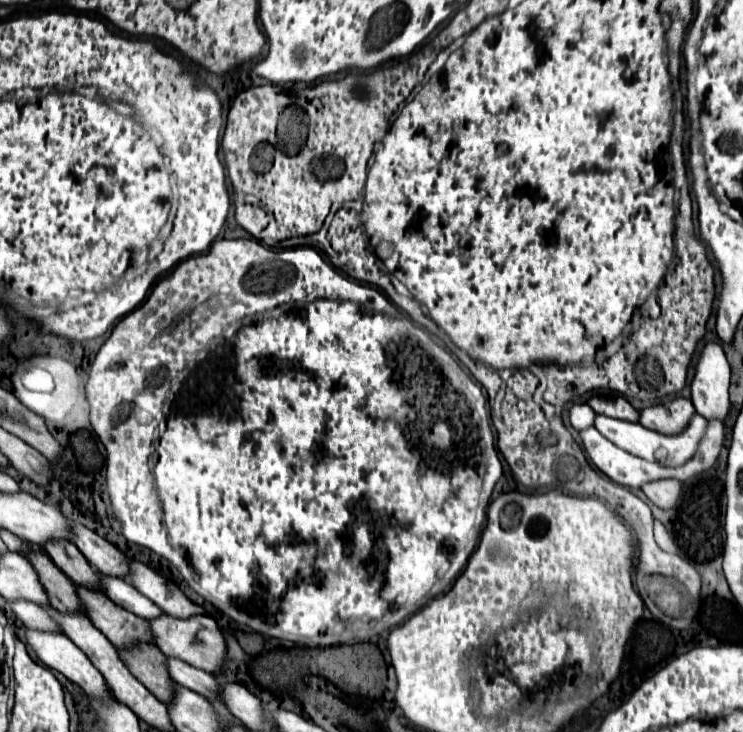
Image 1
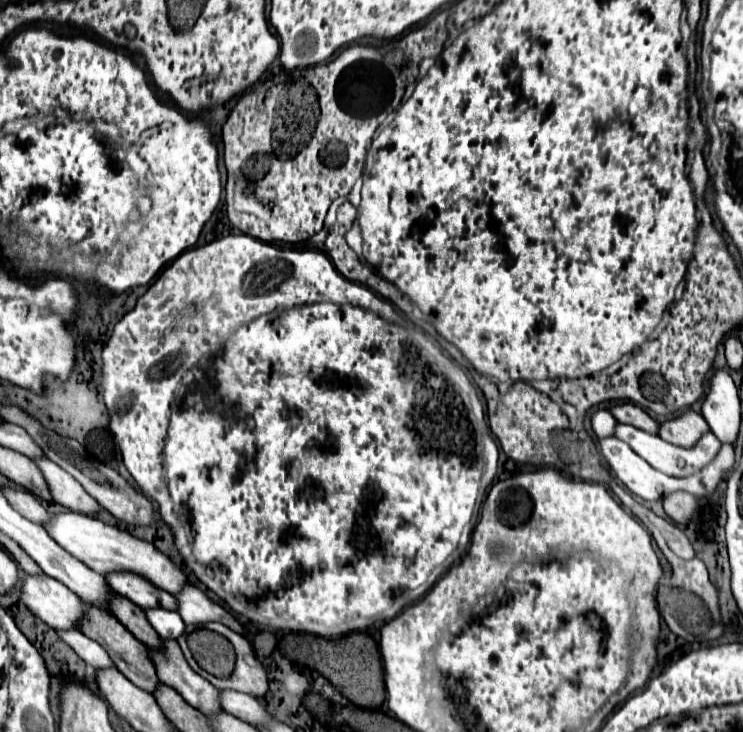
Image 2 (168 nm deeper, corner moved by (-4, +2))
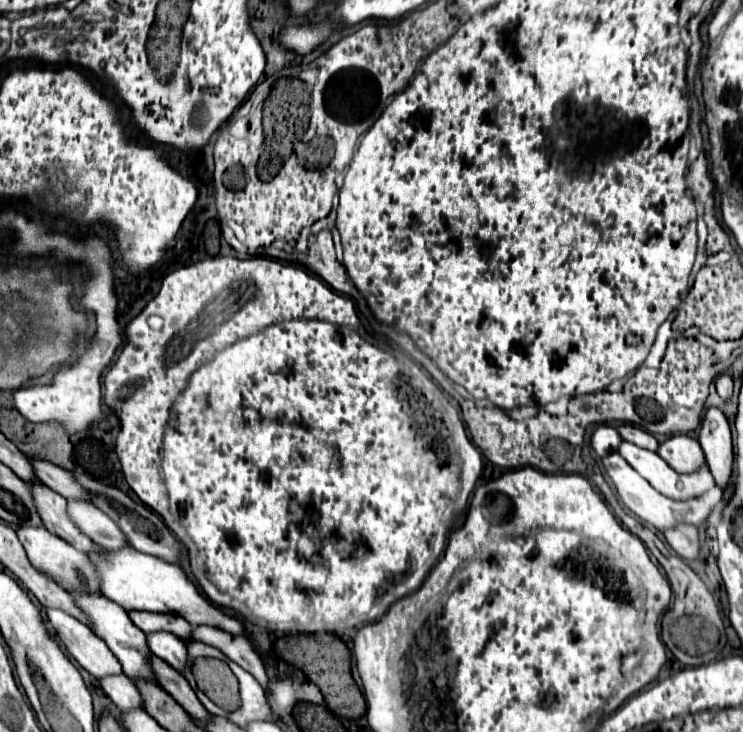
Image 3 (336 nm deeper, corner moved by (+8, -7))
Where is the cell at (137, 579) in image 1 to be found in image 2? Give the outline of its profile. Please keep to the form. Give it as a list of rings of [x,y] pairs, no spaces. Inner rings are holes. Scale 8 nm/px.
[[[186,584],[178,594],[178,614],[182,616],[182,620],[186,624],[196,624],[200,626],[200,622],[222,622],[228,628],[236,630],[238,634],[244,634],[242,624],[220,604],[212,602],[202,590],[198,590],[196,586]]]

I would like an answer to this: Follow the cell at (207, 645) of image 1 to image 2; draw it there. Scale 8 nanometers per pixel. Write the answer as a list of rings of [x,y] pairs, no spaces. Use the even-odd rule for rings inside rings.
[[[208,624],[208,628],[214,630],[214,632],[220,632],[222,636],[226,636],[232,642],[232,646],[236,650],[236,666],[234,666],[234,672],[230,676],[226,676],[226,678],[216,678],[216,676],[208,674],[206,670],[202,670],[196,664],[196,660],[192,658],[192,654],[190,654],[190,650],[186,646],[186,636],[182,634],[178,638],[178,644],[180,644],[182,652],[184,652],[186,662],[192,666],[192,670],[196,670],[200,676],[204,676],[216,688],[234,688],[234,690],[248,692],[248,694],[258,696],[258,698],[264,696],[266,690],[268,690],[268,676],[266,676],[260,660],[256,658],[256,654],[252,654],[254,652],[252,650],[252,644],[244,636],[240,636],[240,634],[232,632],[230,628],[226,628],[224,624]]]

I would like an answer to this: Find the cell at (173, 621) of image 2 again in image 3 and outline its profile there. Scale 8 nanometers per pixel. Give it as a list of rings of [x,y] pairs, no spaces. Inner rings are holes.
[[[160,631],[160,633],[148,635],[148,645],[158,659],[166,661],[178,673],[184,673],[188,665],[188,651],[186,651],[186,645],[180,643],[180,639],[174,639],[174,635]]]

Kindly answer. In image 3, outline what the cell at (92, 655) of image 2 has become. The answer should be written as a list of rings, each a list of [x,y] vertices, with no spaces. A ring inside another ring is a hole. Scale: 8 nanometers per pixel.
[[[126,675],[100,679],[100,685],[102,685],[104,693],[114,701],[114,705],[120,711],[144,709],[144,699],[140,697],[140,691],[138,691],[136,683],[130,681]]]

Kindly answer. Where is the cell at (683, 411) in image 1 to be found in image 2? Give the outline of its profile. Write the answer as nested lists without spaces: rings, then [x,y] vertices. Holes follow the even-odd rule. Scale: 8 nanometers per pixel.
[[[686,410],[684,414],[662,422],[658,436],[676,446],[688,448],[700,440],[700,434],[704,434],[704,430],[708,430],[708,424],[704,422],[702,414],[694,410]]]

